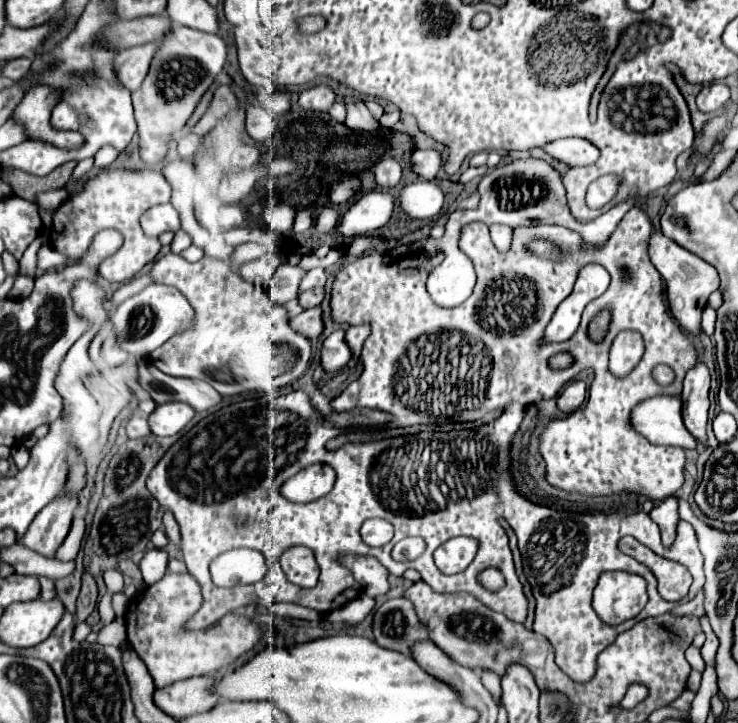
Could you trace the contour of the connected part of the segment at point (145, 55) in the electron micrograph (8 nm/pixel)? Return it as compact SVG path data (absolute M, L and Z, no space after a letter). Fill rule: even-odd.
M147 43L125 49L115 55L115 75L119 77L119 83L131 93L137 91L139 85L143 83L149 71L149 63L155 55L155 49L157 49L155 43Z

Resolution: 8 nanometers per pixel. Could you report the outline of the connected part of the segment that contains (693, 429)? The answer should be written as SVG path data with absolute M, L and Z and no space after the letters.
M705 363L695 365L689 369L683 381L683 421L689 433L697 441L705 441L705 427L707 427L707 413L709 413L709 369Z

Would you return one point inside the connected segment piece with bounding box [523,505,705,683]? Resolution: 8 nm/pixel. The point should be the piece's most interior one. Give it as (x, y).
(582, 546)

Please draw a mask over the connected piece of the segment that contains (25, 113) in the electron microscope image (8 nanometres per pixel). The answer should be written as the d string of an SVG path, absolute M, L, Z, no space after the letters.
M41 85L31 89L23 97L13 117L27 127L27 137L39 137L47 143L67 147L67 149L79 147L83 143L83 137L79 133L67 133L67 131L63 133L63 131L51 129L49 115L57 103L59 103L59 93L55 93L55 89L47 85Z

